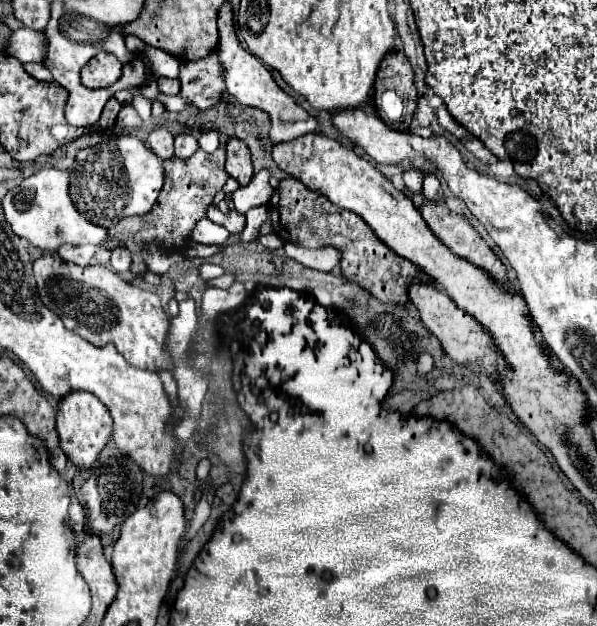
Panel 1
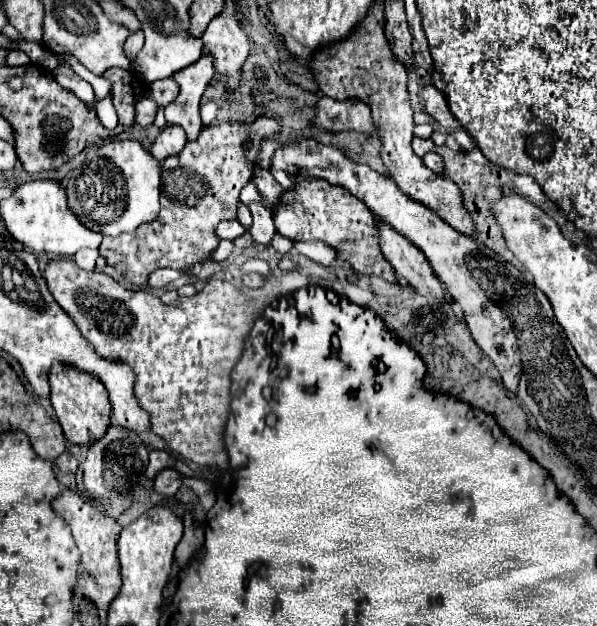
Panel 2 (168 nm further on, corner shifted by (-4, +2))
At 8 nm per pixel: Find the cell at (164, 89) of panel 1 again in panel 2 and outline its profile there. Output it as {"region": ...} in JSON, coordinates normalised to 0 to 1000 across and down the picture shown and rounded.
{"region":[[[283,125],[283,128],[263,128],[253,137],[253,157],[266,166],[266,169],[280,169],[286,166],[300,150],[300,134]]]}

